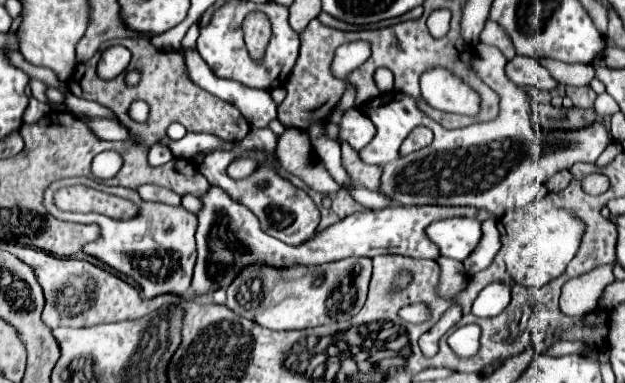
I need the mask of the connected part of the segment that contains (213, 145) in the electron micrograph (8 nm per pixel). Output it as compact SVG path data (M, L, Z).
M187 133L179 143L171 143L171 139L165 136L160 143L169 145L175 153L175 157L190 159L197 154L197 151L207 151L207 149L215 149L215 151L223 151L229 147L235 147L235 143L227 143L221 141L216 136L205 133Z

